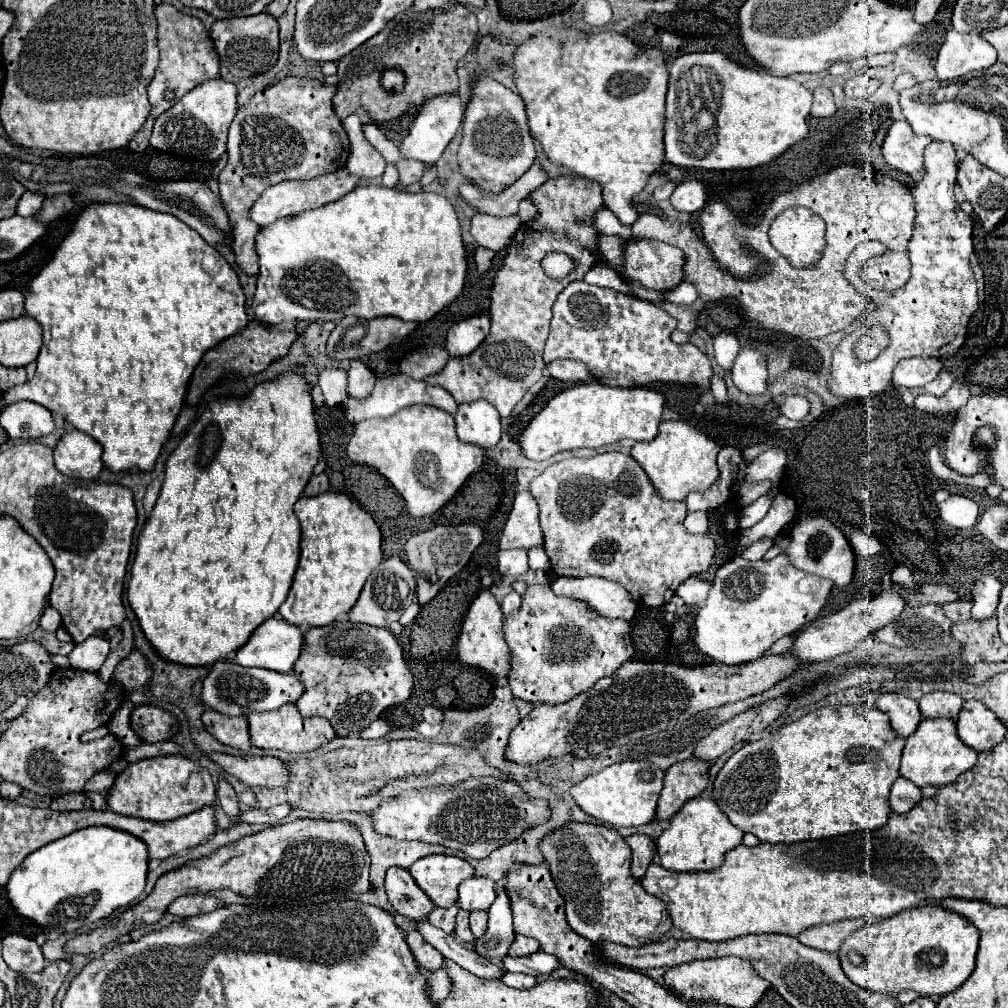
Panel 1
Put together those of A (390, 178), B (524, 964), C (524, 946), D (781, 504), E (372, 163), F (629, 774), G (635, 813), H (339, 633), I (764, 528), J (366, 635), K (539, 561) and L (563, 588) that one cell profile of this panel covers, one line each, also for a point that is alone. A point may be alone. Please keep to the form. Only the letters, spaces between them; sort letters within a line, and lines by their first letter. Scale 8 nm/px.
A
B
C
D I
E
F G
H J
K
L

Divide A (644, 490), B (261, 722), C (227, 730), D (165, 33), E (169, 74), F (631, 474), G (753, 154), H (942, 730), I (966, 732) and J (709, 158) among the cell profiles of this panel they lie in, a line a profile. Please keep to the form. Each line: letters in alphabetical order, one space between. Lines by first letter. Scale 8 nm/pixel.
A F
B
C
D E
G J
H
I

